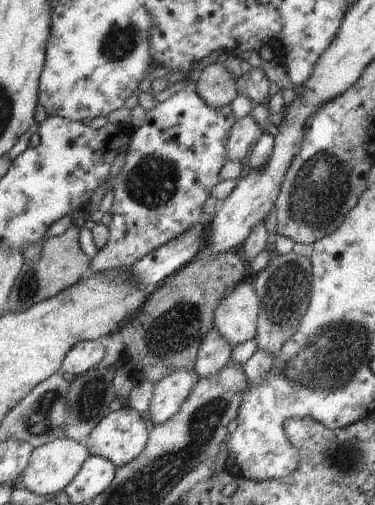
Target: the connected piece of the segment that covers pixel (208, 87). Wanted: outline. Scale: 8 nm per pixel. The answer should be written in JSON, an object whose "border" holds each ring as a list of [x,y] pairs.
{"border":[[[221,63],[211,64],[201,70],[197,83],[193,85],[193,89],[211,108],[223,108],[223,106],[227,106],[227,104],[231,105],[231,102],[238,95],[236,79],[231,76],[231,72]]]}

